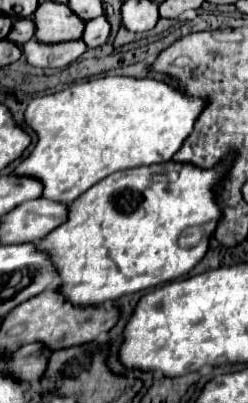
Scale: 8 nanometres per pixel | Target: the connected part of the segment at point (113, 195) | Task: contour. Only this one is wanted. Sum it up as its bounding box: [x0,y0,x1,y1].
[35,161,225,305]

